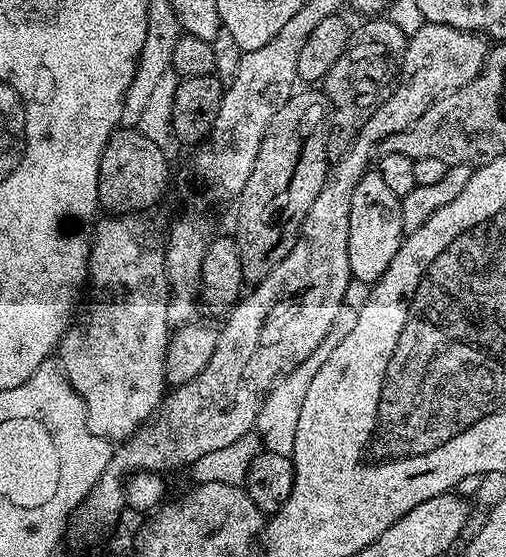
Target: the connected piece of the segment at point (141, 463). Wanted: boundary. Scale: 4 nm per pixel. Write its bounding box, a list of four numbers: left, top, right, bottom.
[70,23,489,541]

